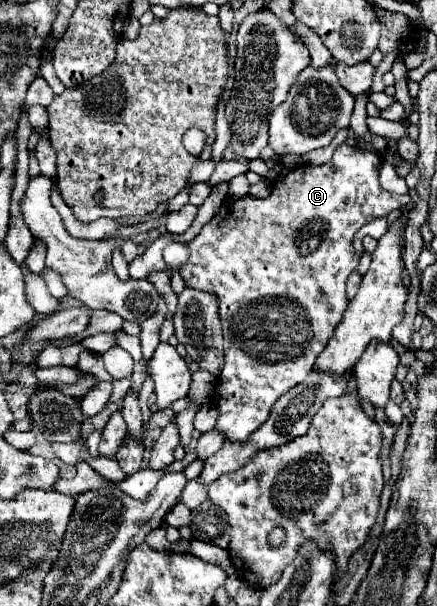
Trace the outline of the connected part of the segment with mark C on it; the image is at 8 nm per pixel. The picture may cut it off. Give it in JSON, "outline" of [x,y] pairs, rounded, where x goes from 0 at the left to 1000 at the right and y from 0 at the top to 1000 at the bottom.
{"outline":[[[783,236],[746,272],[686,272],[636,295],[609,328],[577,322],[554,328],[517,325],[485,365],[430,401],[435,424],[412,437],[426,474],[499,490],[517,599],[499,622],[490,668],[503,678],[494,708],[508,711],[522,728],[563,731],[613,691],[618,672],[636,655],[691,632],[741,579],[801,500],[792,460],[819,431],[815,414],[805,414],[810,384],[828,371],[883,358],[938,332],[938,322],[902,322],[870,309],[870,272],[874,262],[856,249],[828,249]]]}

